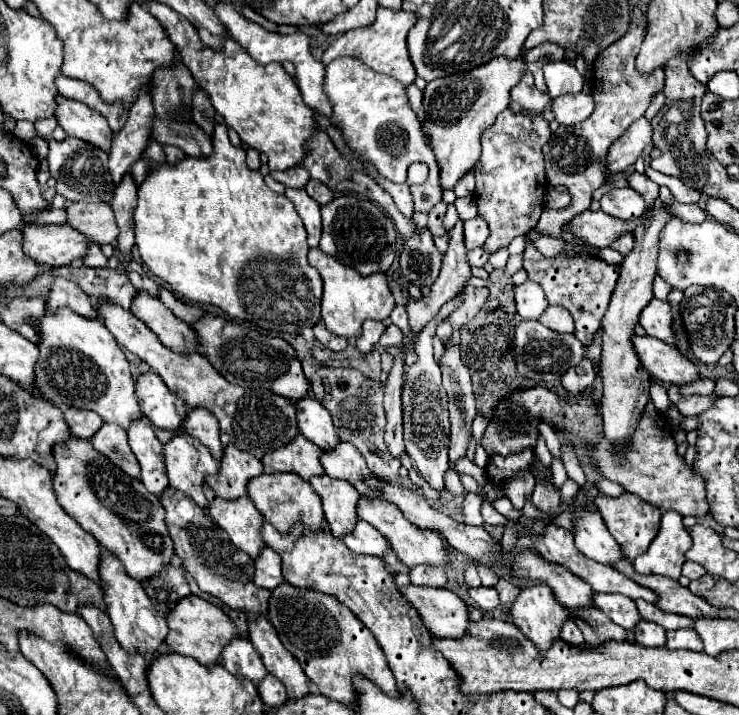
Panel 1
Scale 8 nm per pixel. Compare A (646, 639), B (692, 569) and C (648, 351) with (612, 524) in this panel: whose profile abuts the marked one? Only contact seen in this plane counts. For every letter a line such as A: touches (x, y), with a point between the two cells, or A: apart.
A: apart
B: apart
C: apart

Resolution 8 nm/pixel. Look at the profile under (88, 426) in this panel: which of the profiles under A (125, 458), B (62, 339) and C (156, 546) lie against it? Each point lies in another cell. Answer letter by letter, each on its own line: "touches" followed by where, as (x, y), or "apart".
A: touches (97, 431)
B: touches (86, 409)
C: touches (79, 437)

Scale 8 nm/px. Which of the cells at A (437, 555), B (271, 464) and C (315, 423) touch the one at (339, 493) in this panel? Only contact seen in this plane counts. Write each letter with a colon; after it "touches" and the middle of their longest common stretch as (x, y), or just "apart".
A: touches (355, 508)
B: touches (316, 475)
C: apart

